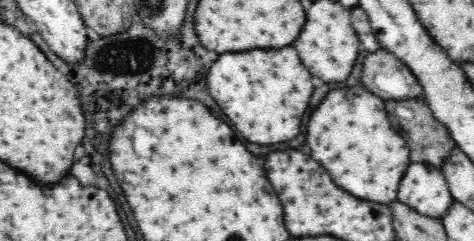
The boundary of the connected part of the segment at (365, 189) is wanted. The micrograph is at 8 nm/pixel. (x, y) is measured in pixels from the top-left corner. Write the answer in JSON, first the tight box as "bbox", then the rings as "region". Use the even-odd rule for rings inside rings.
{"bbox":[308,87,412,204],"region":[[[352,87],[346,91],[332,91],[308,121],[310,155],[332,177],[332,181],[354,197],[392,204],[396,200],[404,169],[412,162],[404,139],[392,129],[388,121],[387,102],[377,95]]]}

